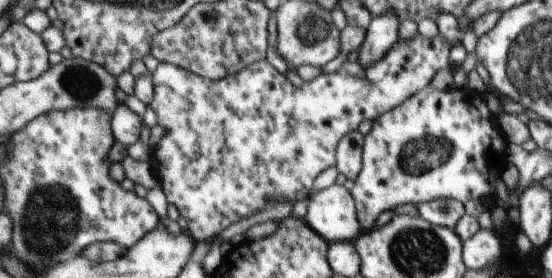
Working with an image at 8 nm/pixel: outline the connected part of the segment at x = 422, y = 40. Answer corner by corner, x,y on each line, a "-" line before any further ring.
419,32
408,41
396,41
392,45
392,49
376,63
363,67
364,77
354,77
350,74
342,75
342,73
321,73
320,77
312,79
312,81
304,81
302,87
293,85
282,73
278,72
274,65
270,65
269,61
257,61
242,69
241,72
234,75
223,77
219,80
209,80
200,77
198,74
192,73
190,70
184,69
171,63
162,63
152,73
152,83
154,86
154,99
149,104
157,116
157,124
164,128
163,138
160,139
157,148
154,149
150,160
152,170
157,175
159,185
166,195
167,201
174,205
188,223
187,233
193,238
193,241
211,241
214,240
226,228
230,228
234,224
246,220
246,217
254,216
254,213
262,213
262,209
266,209
266,205
270,205
270,201
278,201
278,199
288,199
288,201
302,201
308,199
312,187
314,187
314,179
328,167
334,166
334,149
339,146
339,141
344,139
346,135
356,131
358,125
362,121
374,121
384,112
397,108
398,105
404,104
414,93
418,93
420,89
430,85
430,79
434,77
434,73
442,68
448,68
450,63
450,41
446,41
440,33
434,39
422,36

